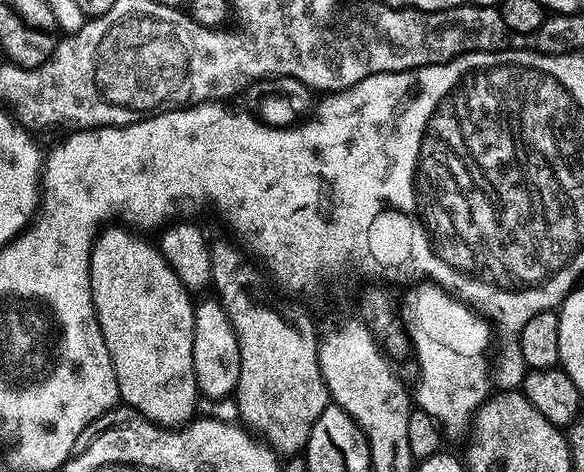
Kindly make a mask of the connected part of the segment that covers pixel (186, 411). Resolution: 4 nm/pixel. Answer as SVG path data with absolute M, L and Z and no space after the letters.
M117 226L104 227L95 237L91 252L89 253L89 281L91 282L92 304L95 306L97 321L100 324L100 332L103 334L108 356L112 358L112 368L115 370L117 393L123 404L131 406L140 417L150 420L162 427L180 427L189 422L195 415L195 406L199 404L197 379L194 372L194 301L185 284L173 270L170 264L163 258L160 249L133 234L125 228Z

